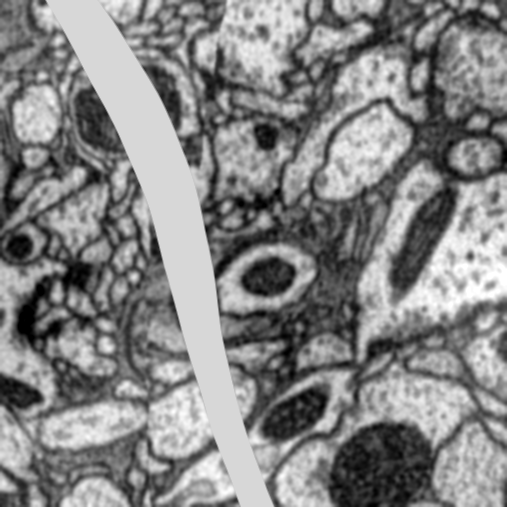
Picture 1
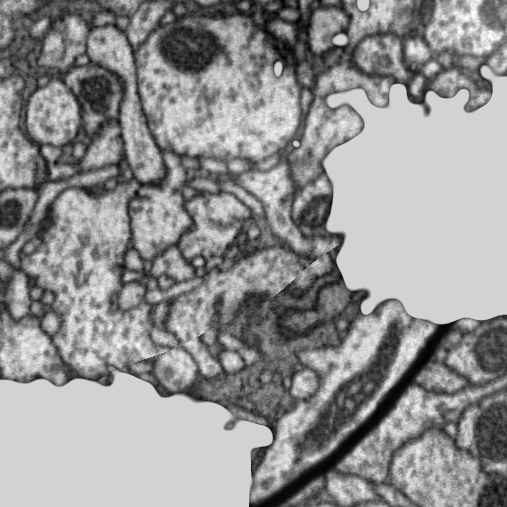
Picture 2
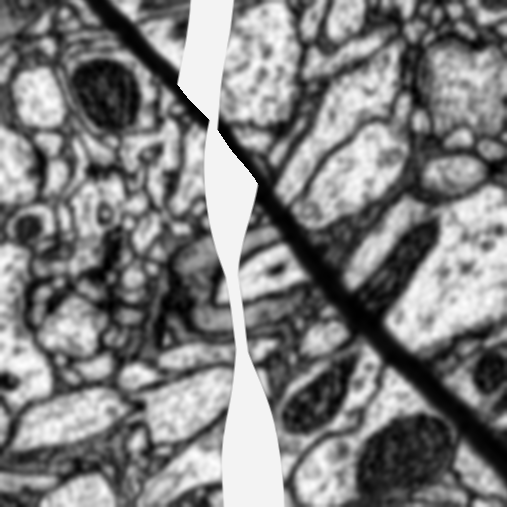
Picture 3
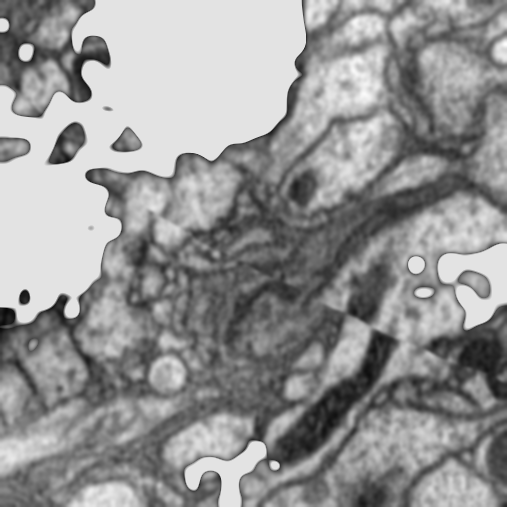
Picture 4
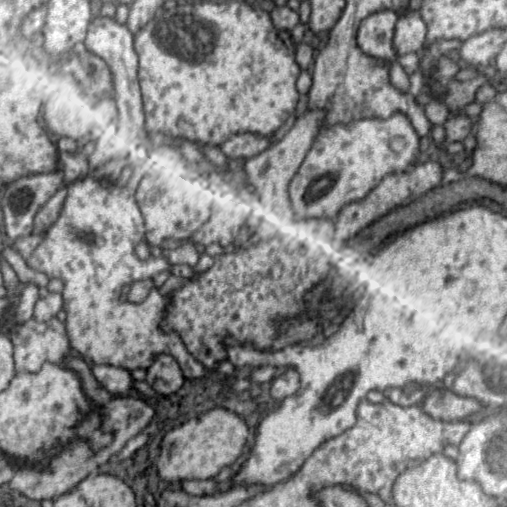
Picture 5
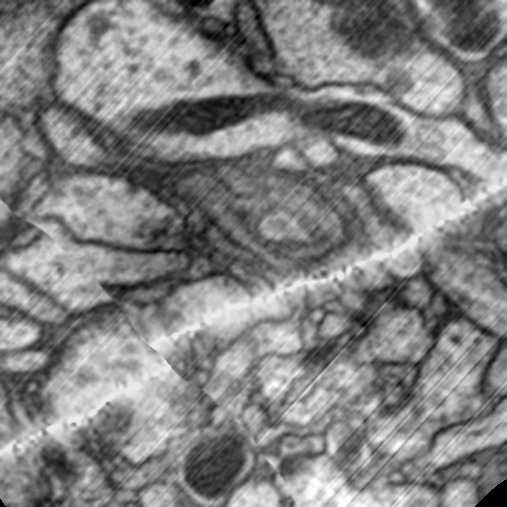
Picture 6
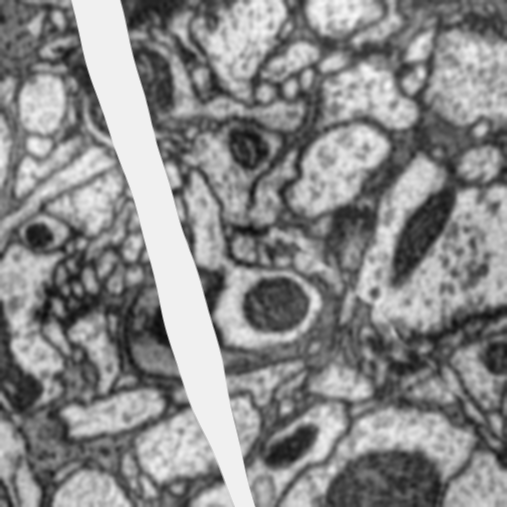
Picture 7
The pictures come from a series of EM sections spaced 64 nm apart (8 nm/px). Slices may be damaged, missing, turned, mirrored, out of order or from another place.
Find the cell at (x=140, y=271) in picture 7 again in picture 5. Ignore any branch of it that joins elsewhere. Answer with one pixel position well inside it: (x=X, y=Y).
(x=139, y=291)

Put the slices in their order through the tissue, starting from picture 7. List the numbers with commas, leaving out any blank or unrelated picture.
7, 1, 3, 6, 4, 2, 5

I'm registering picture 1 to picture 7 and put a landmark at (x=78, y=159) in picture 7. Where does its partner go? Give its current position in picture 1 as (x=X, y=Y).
(x=69, y=169)

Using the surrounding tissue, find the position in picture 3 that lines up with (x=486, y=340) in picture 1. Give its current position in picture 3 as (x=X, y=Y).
(x=463, y=369)

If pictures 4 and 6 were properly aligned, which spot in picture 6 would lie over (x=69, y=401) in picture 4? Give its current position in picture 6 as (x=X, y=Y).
(x=481, y=326)

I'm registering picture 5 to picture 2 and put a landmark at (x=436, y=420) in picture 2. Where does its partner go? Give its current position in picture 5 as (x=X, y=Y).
(x=443, y=443)

